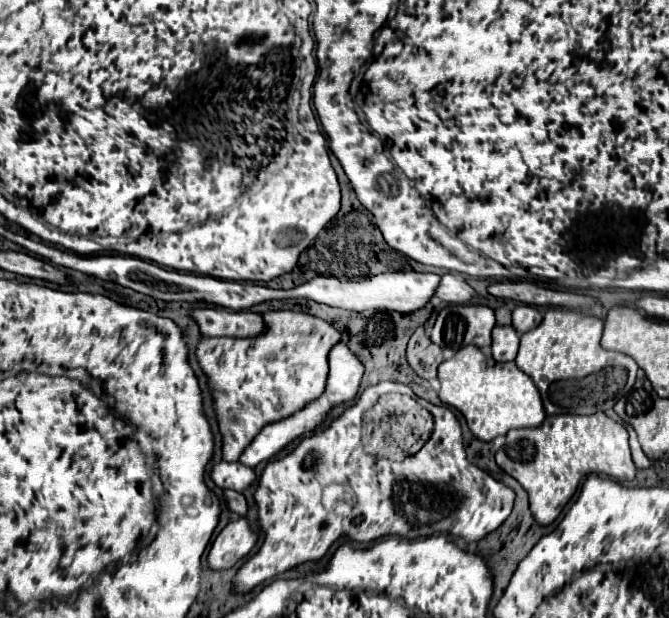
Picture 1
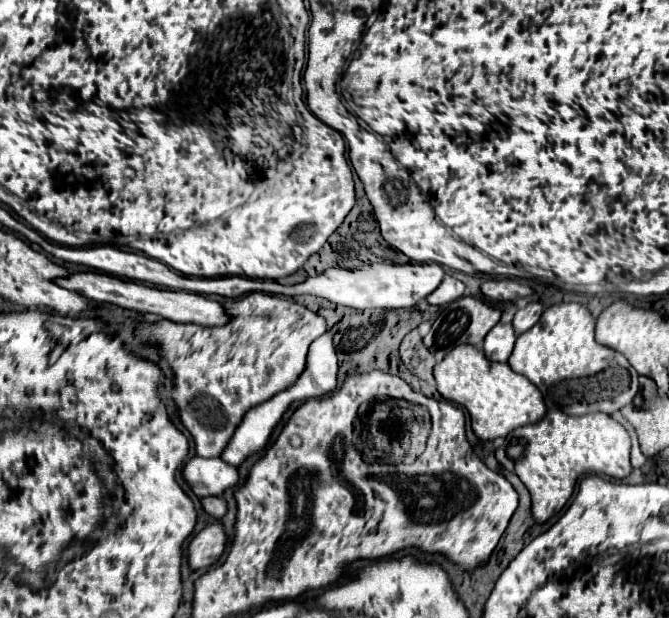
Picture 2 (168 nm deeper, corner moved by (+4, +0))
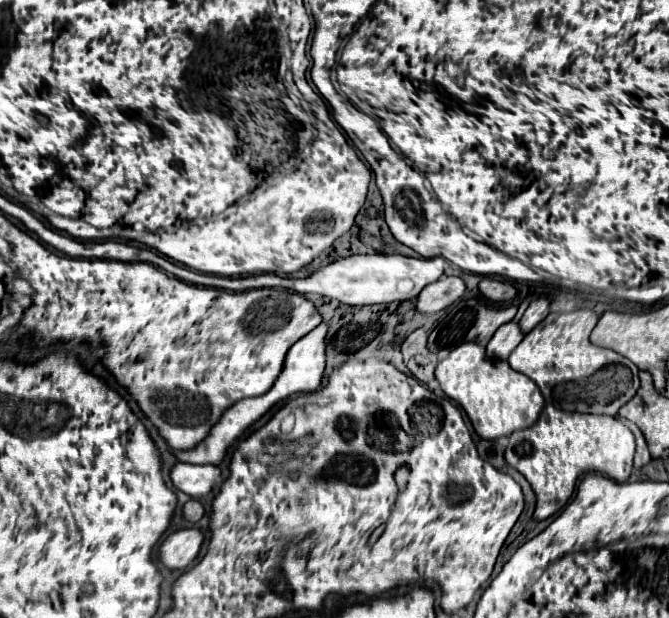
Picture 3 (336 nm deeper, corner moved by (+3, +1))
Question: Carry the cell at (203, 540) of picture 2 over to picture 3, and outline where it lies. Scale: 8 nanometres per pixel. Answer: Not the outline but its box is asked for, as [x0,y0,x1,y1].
[160,529,204,569]

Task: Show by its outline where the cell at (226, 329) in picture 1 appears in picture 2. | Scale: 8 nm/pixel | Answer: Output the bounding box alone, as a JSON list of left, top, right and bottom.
[59,272,229,326]

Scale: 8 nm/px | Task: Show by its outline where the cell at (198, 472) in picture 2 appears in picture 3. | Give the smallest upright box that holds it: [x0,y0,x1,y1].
[170,463,220,499]

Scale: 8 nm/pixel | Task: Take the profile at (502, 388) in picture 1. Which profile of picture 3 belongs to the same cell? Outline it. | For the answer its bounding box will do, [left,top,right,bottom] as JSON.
[436,343,544,439]

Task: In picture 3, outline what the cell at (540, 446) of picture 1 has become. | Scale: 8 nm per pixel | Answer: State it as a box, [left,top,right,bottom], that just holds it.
[504,405,634,521]

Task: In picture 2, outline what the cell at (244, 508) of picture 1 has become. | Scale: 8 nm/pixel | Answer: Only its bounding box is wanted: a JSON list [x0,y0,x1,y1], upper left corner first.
[201,496,227,518]

